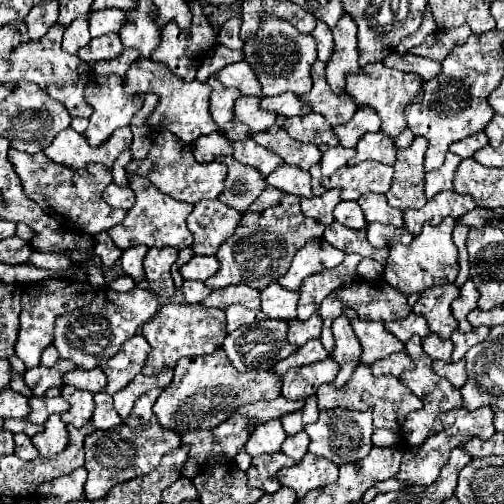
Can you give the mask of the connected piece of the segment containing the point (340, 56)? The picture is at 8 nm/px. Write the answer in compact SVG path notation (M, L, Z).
M343 15L333 29L335 53L327 65L327 83L333 93L345 93L345 79L349 73L357 73L357 25L349 15Z

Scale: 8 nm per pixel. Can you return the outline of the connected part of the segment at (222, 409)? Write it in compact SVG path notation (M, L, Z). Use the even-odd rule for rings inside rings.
M217 349L211 355L181 359L175 367L173 381L163 389L159 399L153 405L153 413L163 429L171 429L177 433L189 433L195 429L213 429L223 423L233 409L263 401L275 399L281 395L279 381L273 371L267 373L239 373L229 365L223 349Z

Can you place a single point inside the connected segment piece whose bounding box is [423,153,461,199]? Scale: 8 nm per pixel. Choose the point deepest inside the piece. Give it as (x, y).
(441, 180)

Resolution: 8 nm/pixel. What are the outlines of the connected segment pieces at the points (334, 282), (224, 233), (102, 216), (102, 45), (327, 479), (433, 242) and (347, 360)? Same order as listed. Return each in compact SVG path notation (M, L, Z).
M345 255L343 263L339 267L327 269L323 273L315 273L313 277L307 277L301 283L299 289L299 307L297 307L297 319L307 321L321 305L321 301L335 289L351 283L357 279L355 267L359 265L363 257L357 255Z
M199 201L187 217L187 229L193 233L193 253L215 255L221 243L233 235L239 221L241 213L229 209L221 201Z
M9 149L9 161L15 165L15 171L21 179L21 185L25 193L45 209L51 217L59 221L61 227L69 231L79 231L87 235L97 235L101 231L111 229L113 225L121 223L127 215L125 209L115 209L103 201L103 189L111 183L111 171L105 169L103 165L89 165L89 177L81 177L73 173L73 169L59 165L45 157L41 151L39 153L23 153L17 149Z
M107 33L101 35L97 39L91 39L85 47L79 49L79 57L83 61L97 61L97 59L113 59L117 55L121 55L123 45L117 33Z
M307 453L301 463L281 469L279 483L295 489L297 499L301 499L311 489L331 485L333 481L337 481L337 475L339 475L339 469L333 461L325 461L313 453Z
M445 217L441 225L423 225L423 231L409 245L393 245L389 249L389 259L383 269L383 279L401 291L403 295L423 293L429 287L453 283L459 273L457 263L457 247L451 241L451 231L455 227L453 217Z
M345 307L341 317L337 317L333 321L333 335L335 335L335 351L333 351L333 359L339 363L339 373L333 381L333 385L341 387L345 385L345 381L349 381L353 369L359 363L361 357L361 343L357 341L349 321L357 317L357 311L353 311L351 307Z

